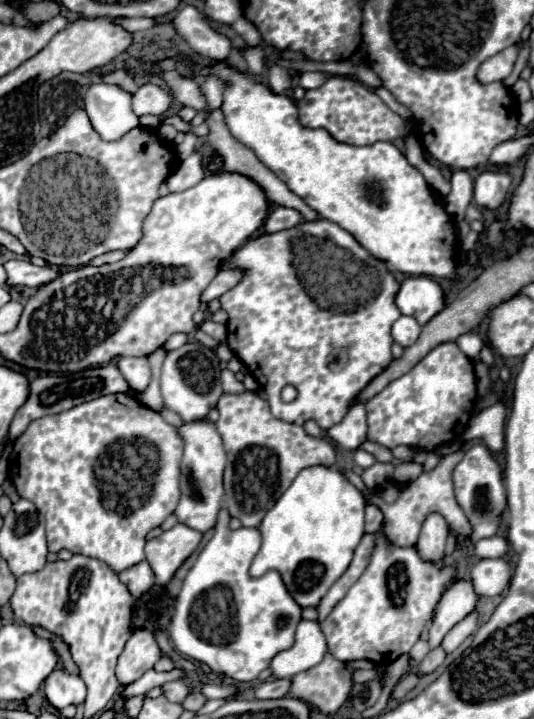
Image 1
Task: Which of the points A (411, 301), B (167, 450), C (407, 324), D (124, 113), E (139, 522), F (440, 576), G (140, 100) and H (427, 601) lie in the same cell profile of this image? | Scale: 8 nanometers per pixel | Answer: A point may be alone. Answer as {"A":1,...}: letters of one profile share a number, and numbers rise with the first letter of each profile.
{"A":1,"B":2,"C":3,"D":4,"E":2,"F":5,"G":6,"H":5}

